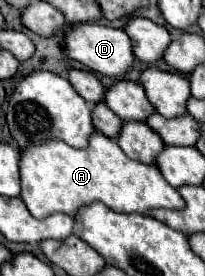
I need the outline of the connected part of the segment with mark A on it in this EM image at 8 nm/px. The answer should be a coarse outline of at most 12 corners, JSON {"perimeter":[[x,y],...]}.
{"perimeter":[[105,134],[83,150],[51,138],[21,150],[35,218],[183,208],[155,166]]}

